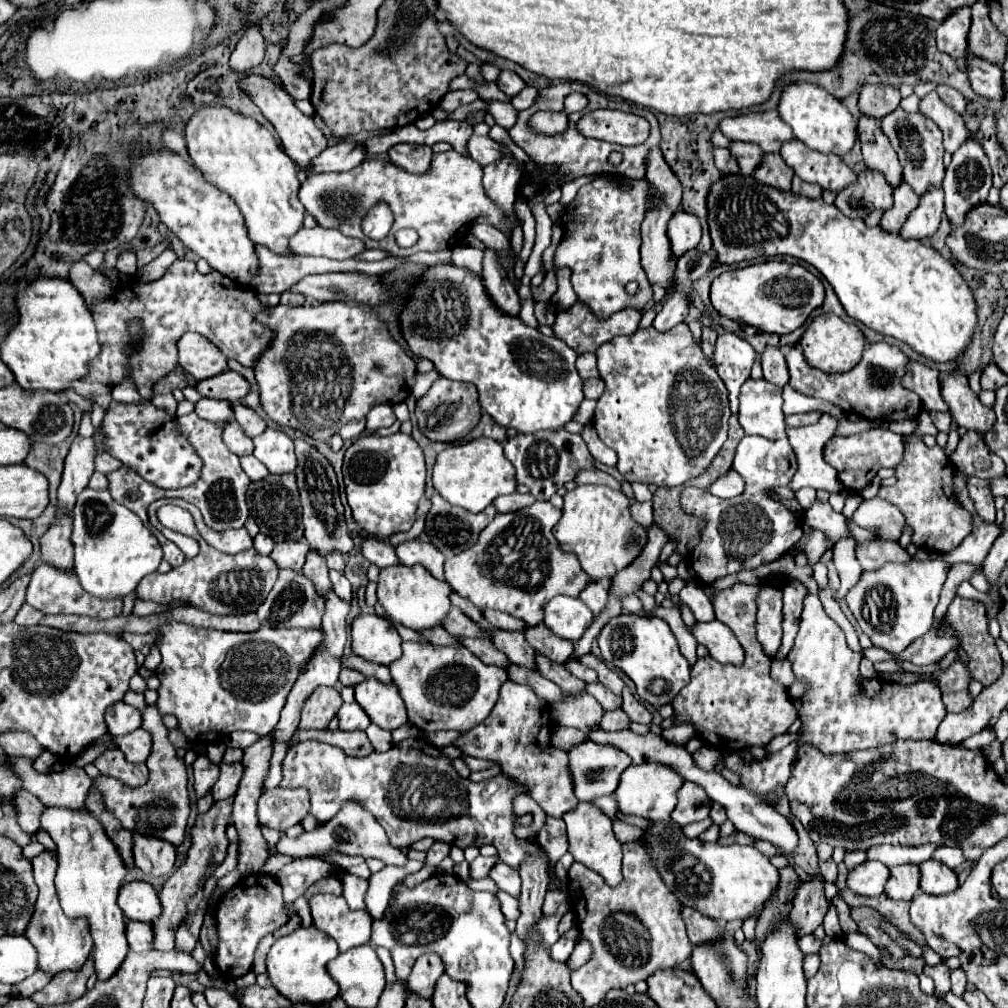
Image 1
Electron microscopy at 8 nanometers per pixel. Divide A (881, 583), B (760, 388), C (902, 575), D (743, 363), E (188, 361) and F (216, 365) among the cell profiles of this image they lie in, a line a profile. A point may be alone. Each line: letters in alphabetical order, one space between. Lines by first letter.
A C
B
D
E F

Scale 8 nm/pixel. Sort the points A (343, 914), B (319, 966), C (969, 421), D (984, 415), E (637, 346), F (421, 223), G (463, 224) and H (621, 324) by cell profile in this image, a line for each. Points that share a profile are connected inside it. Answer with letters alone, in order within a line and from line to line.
A
B
C D
E
F G
H

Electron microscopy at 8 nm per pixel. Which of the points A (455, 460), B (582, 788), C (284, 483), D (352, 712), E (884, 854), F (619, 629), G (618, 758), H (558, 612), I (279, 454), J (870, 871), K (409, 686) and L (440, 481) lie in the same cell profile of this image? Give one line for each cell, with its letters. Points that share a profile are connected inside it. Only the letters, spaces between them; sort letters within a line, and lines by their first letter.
A L
B G
C
D
E
F
H
I
J
K

